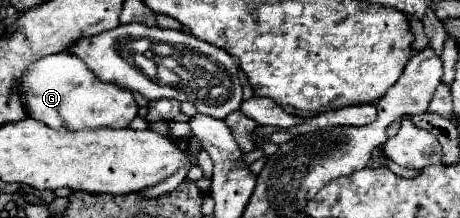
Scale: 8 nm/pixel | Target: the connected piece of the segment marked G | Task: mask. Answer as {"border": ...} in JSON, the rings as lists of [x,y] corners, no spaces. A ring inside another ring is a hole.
{"border":[[[51,54],[27,66],[19,86],[23,102],[31,118],[53,130],[95,130],[95,128],[127,128],[137,118],[137,104],[129,90],[101,82],[75,54]]]}

